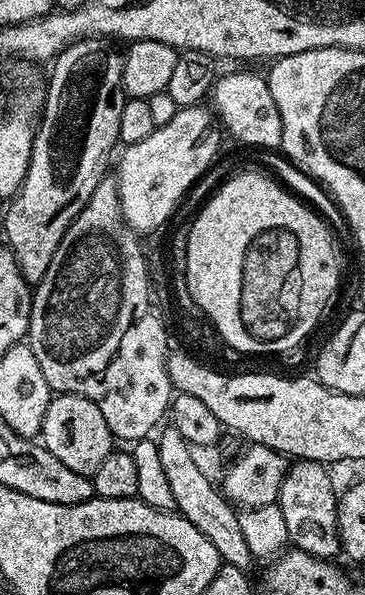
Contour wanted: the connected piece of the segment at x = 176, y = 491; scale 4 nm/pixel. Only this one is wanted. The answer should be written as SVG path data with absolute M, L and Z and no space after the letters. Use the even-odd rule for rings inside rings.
M170 426L167 427L167 432L160 436L158 449L164 474L168 477L168 486L172 486L174 508L184 518L188 518L188 522L192 522L192 526L196 526L196 530L200 530L200 534L204 534L204 538L212 542L212 546L216 546L223 561L233 562L238 568L249 569L250 563L255 563L256 557L250 552L244 540L244 533L240 530L239 513L235 505L219 491L215 481L213 484L206 477L205 470L194 461L195 453L191 445L186 443L186 439L173 426Z

